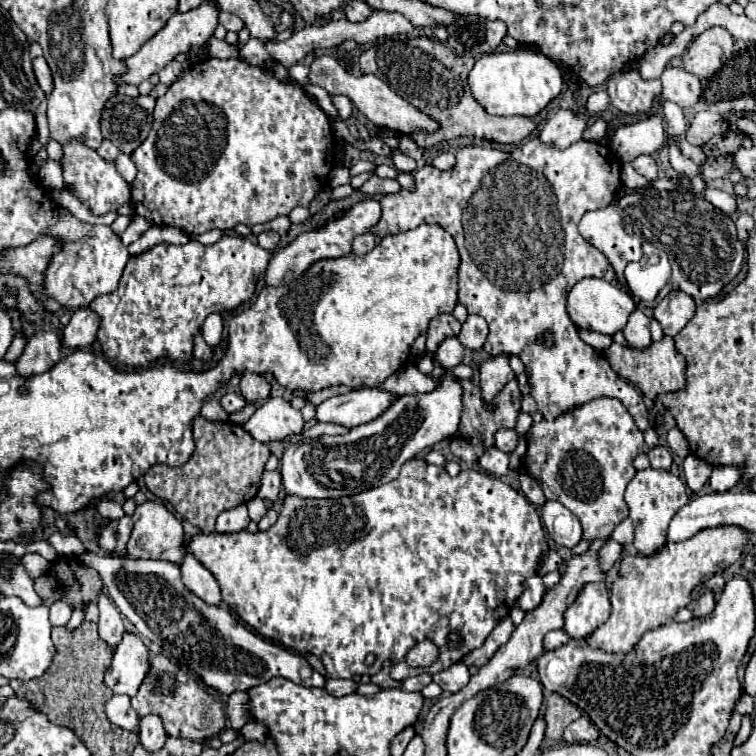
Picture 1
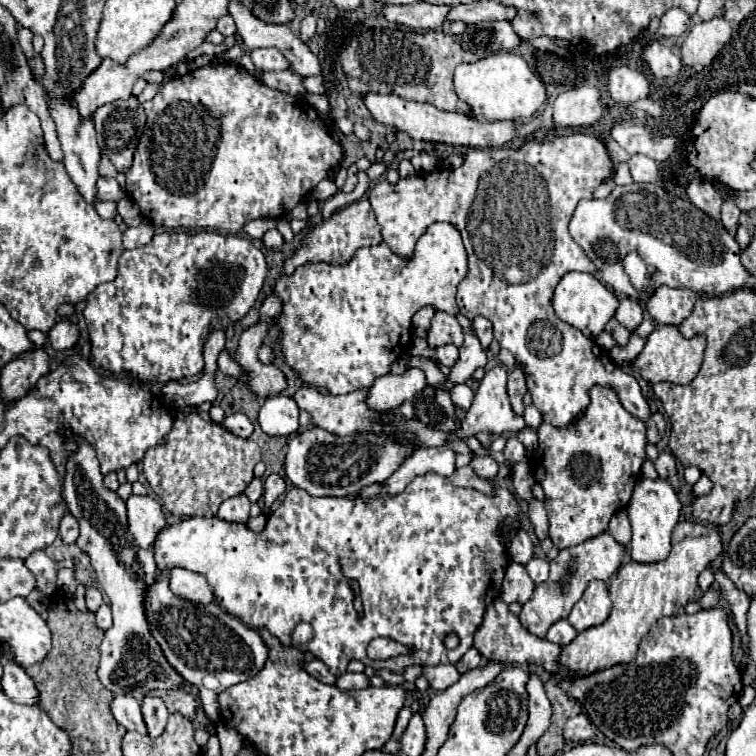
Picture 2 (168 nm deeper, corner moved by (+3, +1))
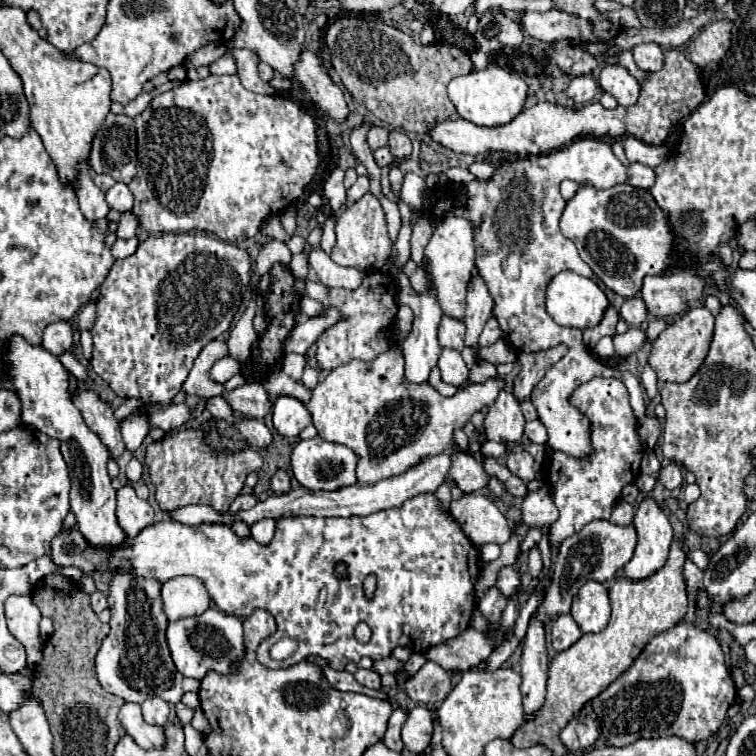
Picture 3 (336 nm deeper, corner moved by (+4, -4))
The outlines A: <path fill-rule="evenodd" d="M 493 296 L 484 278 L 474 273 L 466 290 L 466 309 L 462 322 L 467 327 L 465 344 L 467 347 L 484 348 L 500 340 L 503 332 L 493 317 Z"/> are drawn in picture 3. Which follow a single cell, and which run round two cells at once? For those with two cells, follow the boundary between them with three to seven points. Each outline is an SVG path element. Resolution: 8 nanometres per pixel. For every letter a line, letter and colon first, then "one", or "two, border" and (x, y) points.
A: two, border (492, 317), (484, 324), (480, 331), (477, 339), (478, 346)

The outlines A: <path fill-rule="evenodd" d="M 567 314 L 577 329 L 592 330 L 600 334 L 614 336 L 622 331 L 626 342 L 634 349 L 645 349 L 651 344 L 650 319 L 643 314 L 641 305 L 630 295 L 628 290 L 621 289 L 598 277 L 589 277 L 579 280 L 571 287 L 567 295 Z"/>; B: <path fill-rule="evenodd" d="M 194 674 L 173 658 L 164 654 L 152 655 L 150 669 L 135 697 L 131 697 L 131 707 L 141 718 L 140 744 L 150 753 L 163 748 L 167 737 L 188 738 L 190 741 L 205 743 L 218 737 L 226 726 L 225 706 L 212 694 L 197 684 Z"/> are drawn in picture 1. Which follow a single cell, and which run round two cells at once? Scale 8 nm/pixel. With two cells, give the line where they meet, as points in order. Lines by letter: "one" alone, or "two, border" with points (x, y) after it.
A: two, border (638, 305), (629, 314), (622, 331)
B: two, border (141, 719), (147, 713), (155, 713), (161, 719), (168, 736)

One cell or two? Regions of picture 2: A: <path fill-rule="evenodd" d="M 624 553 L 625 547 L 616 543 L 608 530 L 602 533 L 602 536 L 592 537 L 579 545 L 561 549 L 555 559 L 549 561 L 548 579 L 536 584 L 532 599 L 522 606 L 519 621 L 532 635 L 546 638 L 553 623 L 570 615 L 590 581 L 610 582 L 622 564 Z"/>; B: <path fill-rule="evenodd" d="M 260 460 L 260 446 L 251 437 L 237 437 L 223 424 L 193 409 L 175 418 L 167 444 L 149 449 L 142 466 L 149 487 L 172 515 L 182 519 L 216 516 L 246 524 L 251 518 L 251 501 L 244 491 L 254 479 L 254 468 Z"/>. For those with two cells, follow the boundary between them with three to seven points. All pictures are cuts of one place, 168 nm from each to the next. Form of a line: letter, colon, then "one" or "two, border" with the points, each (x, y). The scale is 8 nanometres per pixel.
A: one
B: two, border (243, 494), (226, 498), (219, 505), (216, 515)

